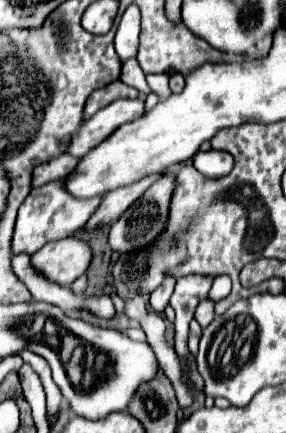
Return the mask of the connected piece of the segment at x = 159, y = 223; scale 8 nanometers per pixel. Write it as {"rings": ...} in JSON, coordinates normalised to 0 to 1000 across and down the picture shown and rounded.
{"rings":[[[584,397],[563,416],[549,416],[409,513],[388,517],[388,536],[381,536],[381,564],[402,582],[416,587],[444,587],[465,577],[500,573],[507,564],[535,559],[577,527],[584,513],[584,494],[591,494],[591,462],[612,434],[612,411],[598,397]]]}

